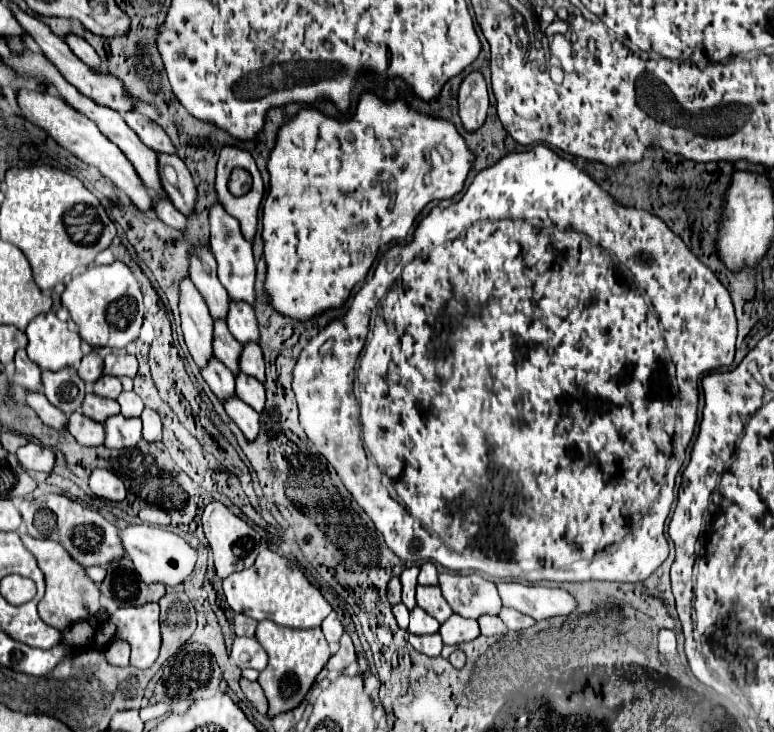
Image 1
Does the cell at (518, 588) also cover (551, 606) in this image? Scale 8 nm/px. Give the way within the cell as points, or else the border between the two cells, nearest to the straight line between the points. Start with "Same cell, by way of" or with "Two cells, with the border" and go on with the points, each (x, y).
Same cell, by way of (535, 595)

